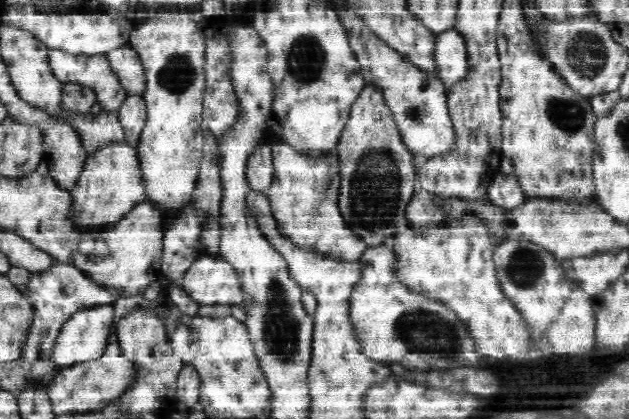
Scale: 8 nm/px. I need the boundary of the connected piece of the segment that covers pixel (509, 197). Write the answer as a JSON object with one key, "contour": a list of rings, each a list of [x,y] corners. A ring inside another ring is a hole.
{"contour":[[[501,170],[494,174],[494,179],[490,182],[487,190],[488,201],[505,206],[506,209],[514,207],[526,200],[526,195],[520,188],[517,177],[514,173],[502,173]]]}

